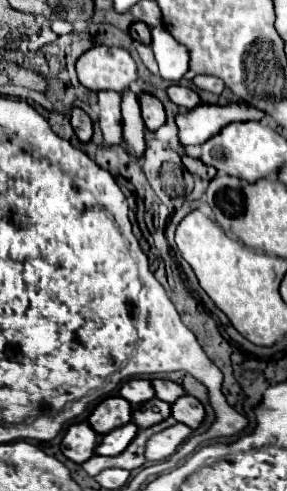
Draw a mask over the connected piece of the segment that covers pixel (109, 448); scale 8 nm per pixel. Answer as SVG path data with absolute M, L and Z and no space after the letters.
M127 423L119 429L113 429L111 433L101 437L95 453L97 455L119 455L133 441L137 431L139 431L139 427L135 423Z

